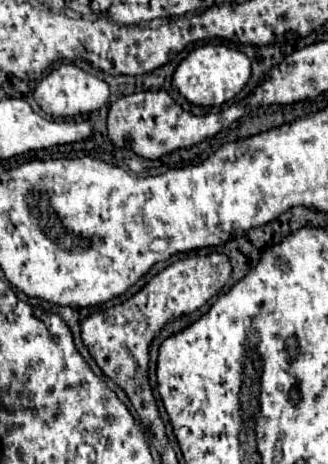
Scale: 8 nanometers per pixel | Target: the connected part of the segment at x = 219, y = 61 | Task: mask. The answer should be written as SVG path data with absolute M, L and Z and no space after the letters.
M200 45L194 51L188 53L188 57L176 67L174 75L172 75L172 87L188 101L194 105L202 105L202 107L212 107L212 105L222 105L226 101L230 101L232 97L236 97L246 81L250 79L250 61L248 57L238 51L238 49L230 49L226 45Z

